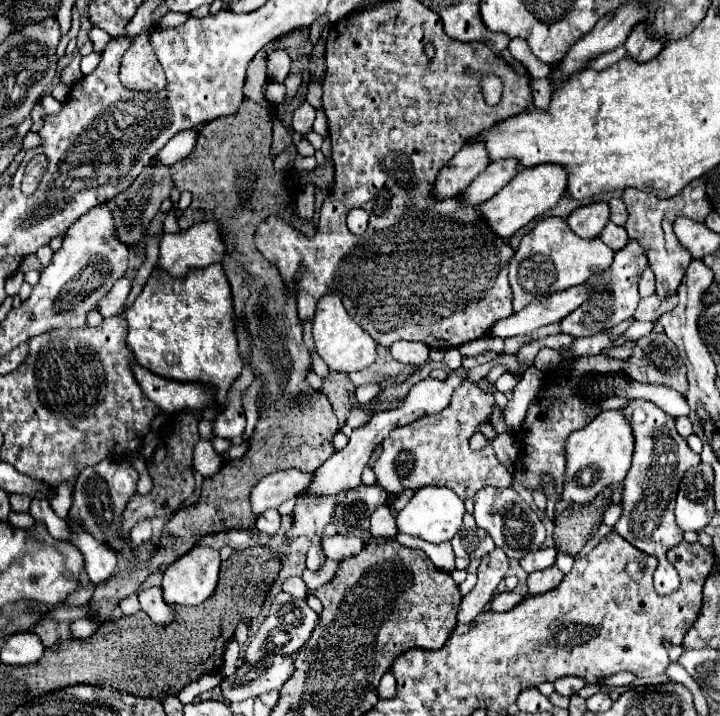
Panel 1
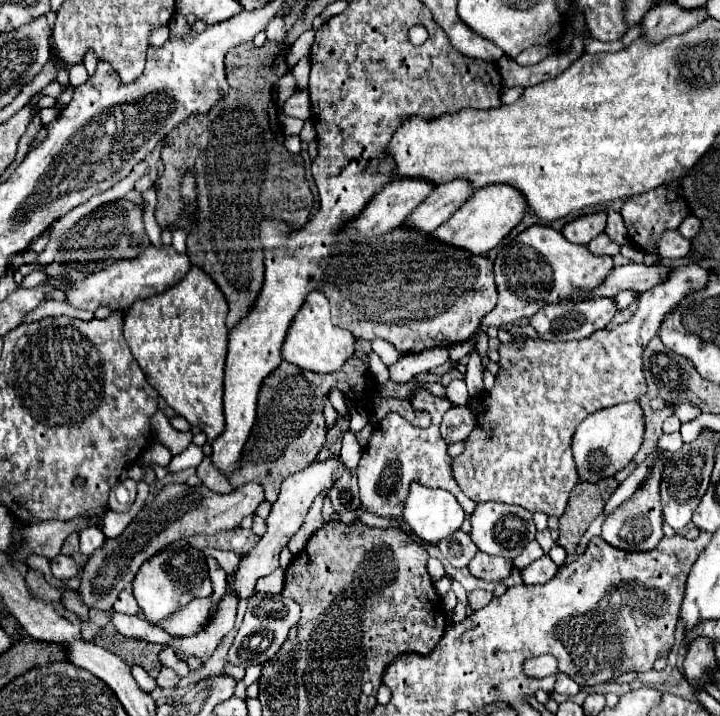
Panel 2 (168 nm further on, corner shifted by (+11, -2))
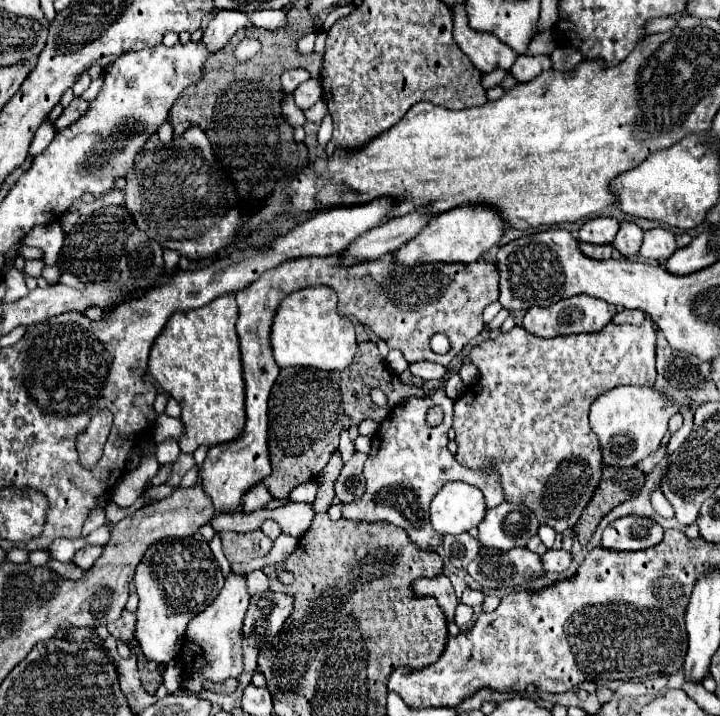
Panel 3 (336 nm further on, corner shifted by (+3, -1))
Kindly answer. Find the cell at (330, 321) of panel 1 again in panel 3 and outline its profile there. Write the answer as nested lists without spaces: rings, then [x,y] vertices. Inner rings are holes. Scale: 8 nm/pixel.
[[[317,285],[287,295],[271,327],[271,349],[279,367],[317,367],[323,371],[343,371],[353,361],[357,341],[349,319],[337,313],[337,293]]]

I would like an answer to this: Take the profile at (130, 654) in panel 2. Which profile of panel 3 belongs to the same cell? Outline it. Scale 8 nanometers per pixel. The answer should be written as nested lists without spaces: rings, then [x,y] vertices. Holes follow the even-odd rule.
[[[133,639],[129,643],[131,651],[135,653],[137,657],[137,665],[139,665],[139,675],[141,675],[141,681],[143,681],[143,687],[147,693],[153,693],[157,691],[157,687],[163,683],[163,673],[161,673],[161,663],[147,663],[147,659],[141,655],[141,649],[137,647],[137,641]]]

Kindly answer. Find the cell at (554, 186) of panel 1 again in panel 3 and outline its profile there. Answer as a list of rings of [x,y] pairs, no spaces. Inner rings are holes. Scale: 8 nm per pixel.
[[[453,207],[453,211],[437,215],[429,227],[425,227],[415,239],[405,243],[399,251],[393,253],[393,259],[403,265],[421,265],[421,263],[473,263],[481,259],[485,251],[497,245],[507,231],[505,223],[497,219],[493,207]]]

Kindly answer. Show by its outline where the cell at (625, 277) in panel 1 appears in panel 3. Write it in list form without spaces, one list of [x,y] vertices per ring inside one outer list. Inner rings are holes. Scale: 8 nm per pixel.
[[[575,295],[551,307],[531,307],[525,313],[523,327],[531,331],[533,335],[541,335],[541,337],[559,337],[559,335],[569,335],[569,333],[597,333],[599,329],[611,323],[615,313],[617,313],[617,307],[611,303],[605,303],[589,295]]]

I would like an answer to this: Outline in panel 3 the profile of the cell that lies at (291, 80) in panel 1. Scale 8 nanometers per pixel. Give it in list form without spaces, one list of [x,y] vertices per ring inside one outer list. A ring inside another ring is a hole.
[[[283,9],[259,11],[259,13],[251,13],[249,17],[251,17],[253,27],[263,27],[263,29],[279,29],[285,23],[285,11]]]

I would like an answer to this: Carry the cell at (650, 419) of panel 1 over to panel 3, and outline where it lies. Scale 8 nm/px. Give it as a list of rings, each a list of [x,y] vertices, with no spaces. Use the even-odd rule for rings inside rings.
[[[627,515],[613,521],[603,531],[601,547],[615,551],[639,551],[661,543],[661,539],[663,539],[663,527],[659,527],[653,519]]]

